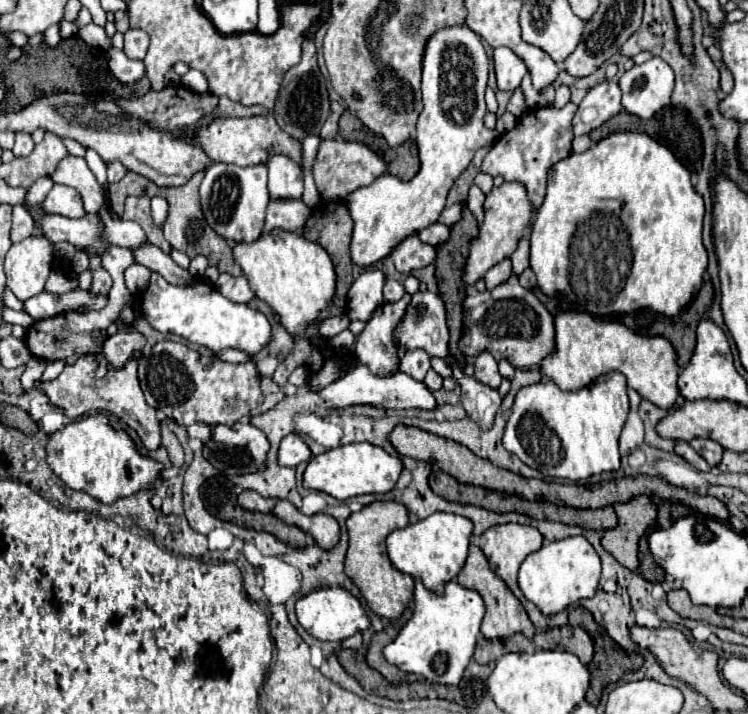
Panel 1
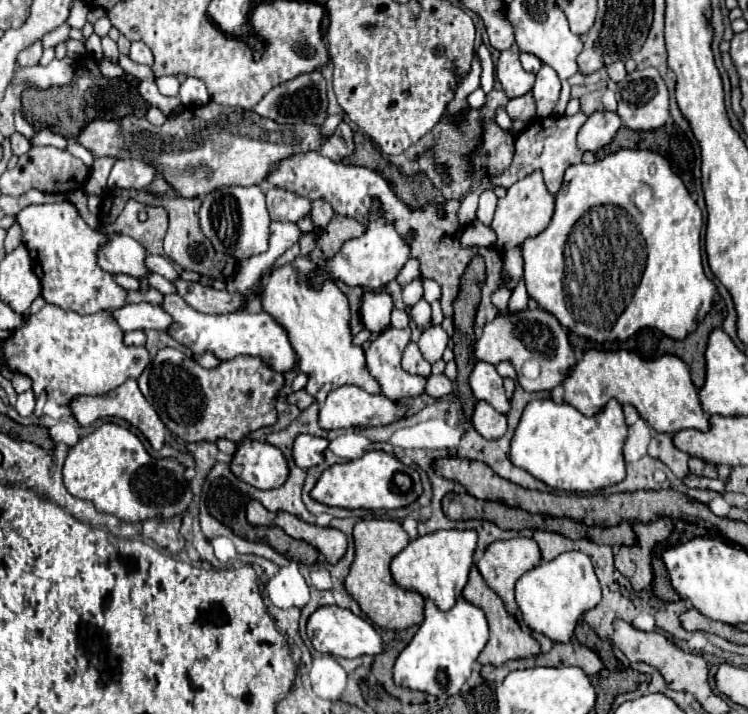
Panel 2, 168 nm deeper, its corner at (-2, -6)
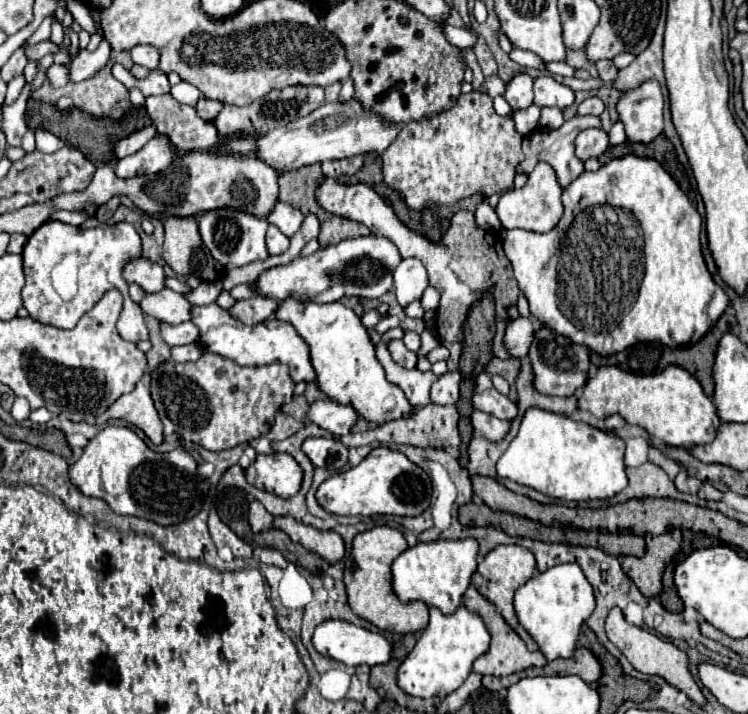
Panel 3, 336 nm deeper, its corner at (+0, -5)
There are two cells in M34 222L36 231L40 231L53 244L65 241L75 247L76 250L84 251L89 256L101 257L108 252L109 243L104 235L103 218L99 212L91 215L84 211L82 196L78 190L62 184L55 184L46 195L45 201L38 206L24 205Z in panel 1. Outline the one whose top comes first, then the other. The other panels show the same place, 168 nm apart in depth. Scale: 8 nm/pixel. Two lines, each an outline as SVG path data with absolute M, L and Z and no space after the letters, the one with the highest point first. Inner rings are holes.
M55 184L46 195L45 201L38 206L24 205L34 222L36 231L41 230L42 217L46 215L60 215L69 219L81 219L86 216L82 196L78 190L62 184Z
M99 212L86 214L81 219L46 215L42 217L40 232L53 244L65 241L89 256L102 258L110 246L104 235L103 218L100 218Z

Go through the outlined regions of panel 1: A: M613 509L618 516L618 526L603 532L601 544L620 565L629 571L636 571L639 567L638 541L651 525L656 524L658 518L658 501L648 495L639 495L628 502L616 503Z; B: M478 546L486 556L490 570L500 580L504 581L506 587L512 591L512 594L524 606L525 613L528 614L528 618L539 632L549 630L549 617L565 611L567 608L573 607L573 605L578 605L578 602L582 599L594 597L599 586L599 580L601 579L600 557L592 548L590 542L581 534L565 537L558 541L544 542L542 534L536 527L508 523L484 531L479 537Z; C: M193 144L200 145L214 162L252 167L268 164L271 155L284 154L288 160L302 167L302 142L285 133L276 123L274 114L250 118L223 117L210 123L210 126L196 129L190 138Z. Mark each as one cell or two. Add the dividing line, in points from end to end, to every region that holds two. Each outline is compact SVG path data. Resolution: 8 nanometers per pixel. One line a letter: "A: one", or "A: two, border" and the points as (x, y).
A: one
B: two, border (544, 542), (540, 548), (532, 552), (519, 565), (516, 580), (519, 590), (548, 617)
C: one

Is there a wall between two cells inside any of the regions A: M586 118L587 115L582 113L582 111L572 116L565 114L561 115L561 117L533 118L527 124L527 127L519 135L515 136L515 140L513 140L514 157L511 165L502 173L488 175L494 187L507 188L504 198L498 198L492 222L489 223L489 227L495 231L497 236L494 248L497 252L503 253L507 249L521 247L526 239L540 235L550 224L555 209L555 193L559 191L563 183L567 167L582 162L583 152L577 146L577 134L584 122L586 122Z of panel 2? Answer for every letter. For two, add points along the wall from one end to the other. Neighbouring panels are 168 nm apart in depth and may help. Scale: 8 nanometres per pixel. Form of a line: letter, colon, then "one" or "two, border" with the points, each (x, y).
A: two, border (507, 188), (534, 170), (539, 170), (546, 188), (554, 196)

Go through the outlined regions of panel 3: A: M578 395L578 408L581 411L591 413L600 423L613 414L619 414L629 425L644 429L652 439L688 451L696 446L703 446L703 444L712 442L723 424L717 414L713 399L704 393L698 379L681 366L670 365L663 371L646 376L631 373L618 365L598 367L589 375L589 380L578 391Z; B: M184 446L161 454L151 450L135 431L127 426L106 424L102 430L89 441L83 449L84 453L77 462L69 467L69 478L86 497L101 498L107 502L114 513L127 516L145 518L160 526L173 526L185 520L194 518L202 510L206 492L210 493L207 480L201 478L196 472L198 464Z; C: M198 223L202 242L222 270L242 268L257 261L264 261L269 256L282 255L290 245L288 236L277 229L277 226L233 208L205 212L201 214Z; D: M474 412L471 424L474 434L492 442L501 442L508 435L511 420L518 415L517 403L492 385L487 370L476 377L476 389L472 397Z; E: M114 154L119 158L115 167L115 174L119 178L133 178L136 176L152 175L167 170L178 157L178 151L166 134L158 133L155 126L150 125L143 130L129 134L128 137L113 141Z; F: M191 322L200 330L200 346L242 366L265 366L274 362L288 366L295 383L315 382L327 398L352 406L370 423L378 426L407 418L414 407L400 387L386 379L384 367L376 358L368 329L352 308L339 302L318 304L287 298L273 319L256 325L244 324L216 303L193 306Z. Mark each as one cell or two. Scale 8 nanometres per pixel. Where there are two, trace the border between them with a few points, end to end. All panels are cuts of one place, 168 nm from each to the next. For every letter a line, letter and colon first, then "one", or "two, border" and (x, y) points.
A: one
B: one
C: two, border (269, 224), (264, 236), (265, 248), (269, 255)
D: two, border (474, 409), (486, 411), (496, 417), (510, 421)
E: two, border (157, 131), (136, 151), (119, 159)
F: two, border (274, 318), (288, 321), (307, 344), (310, 363), (315, 372), (315, 382)

